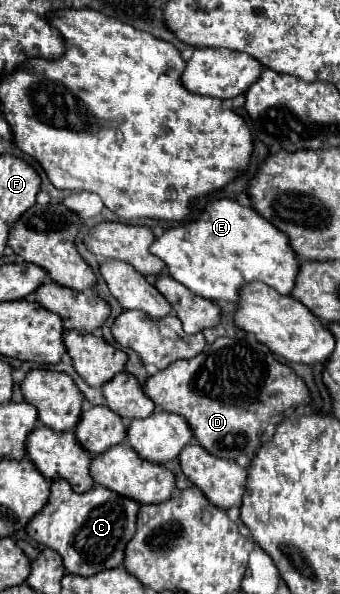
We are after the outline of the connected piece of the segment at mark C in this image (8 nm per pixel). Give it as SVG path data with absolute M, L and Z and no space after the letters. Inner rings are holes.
M54 479L46 509L32 517L26 531L38 543L58 551L68 573L90 577L124 563L124 547L136 533L138 507L138 501L112 493L102 485L86 493L74 493L66 479Z

